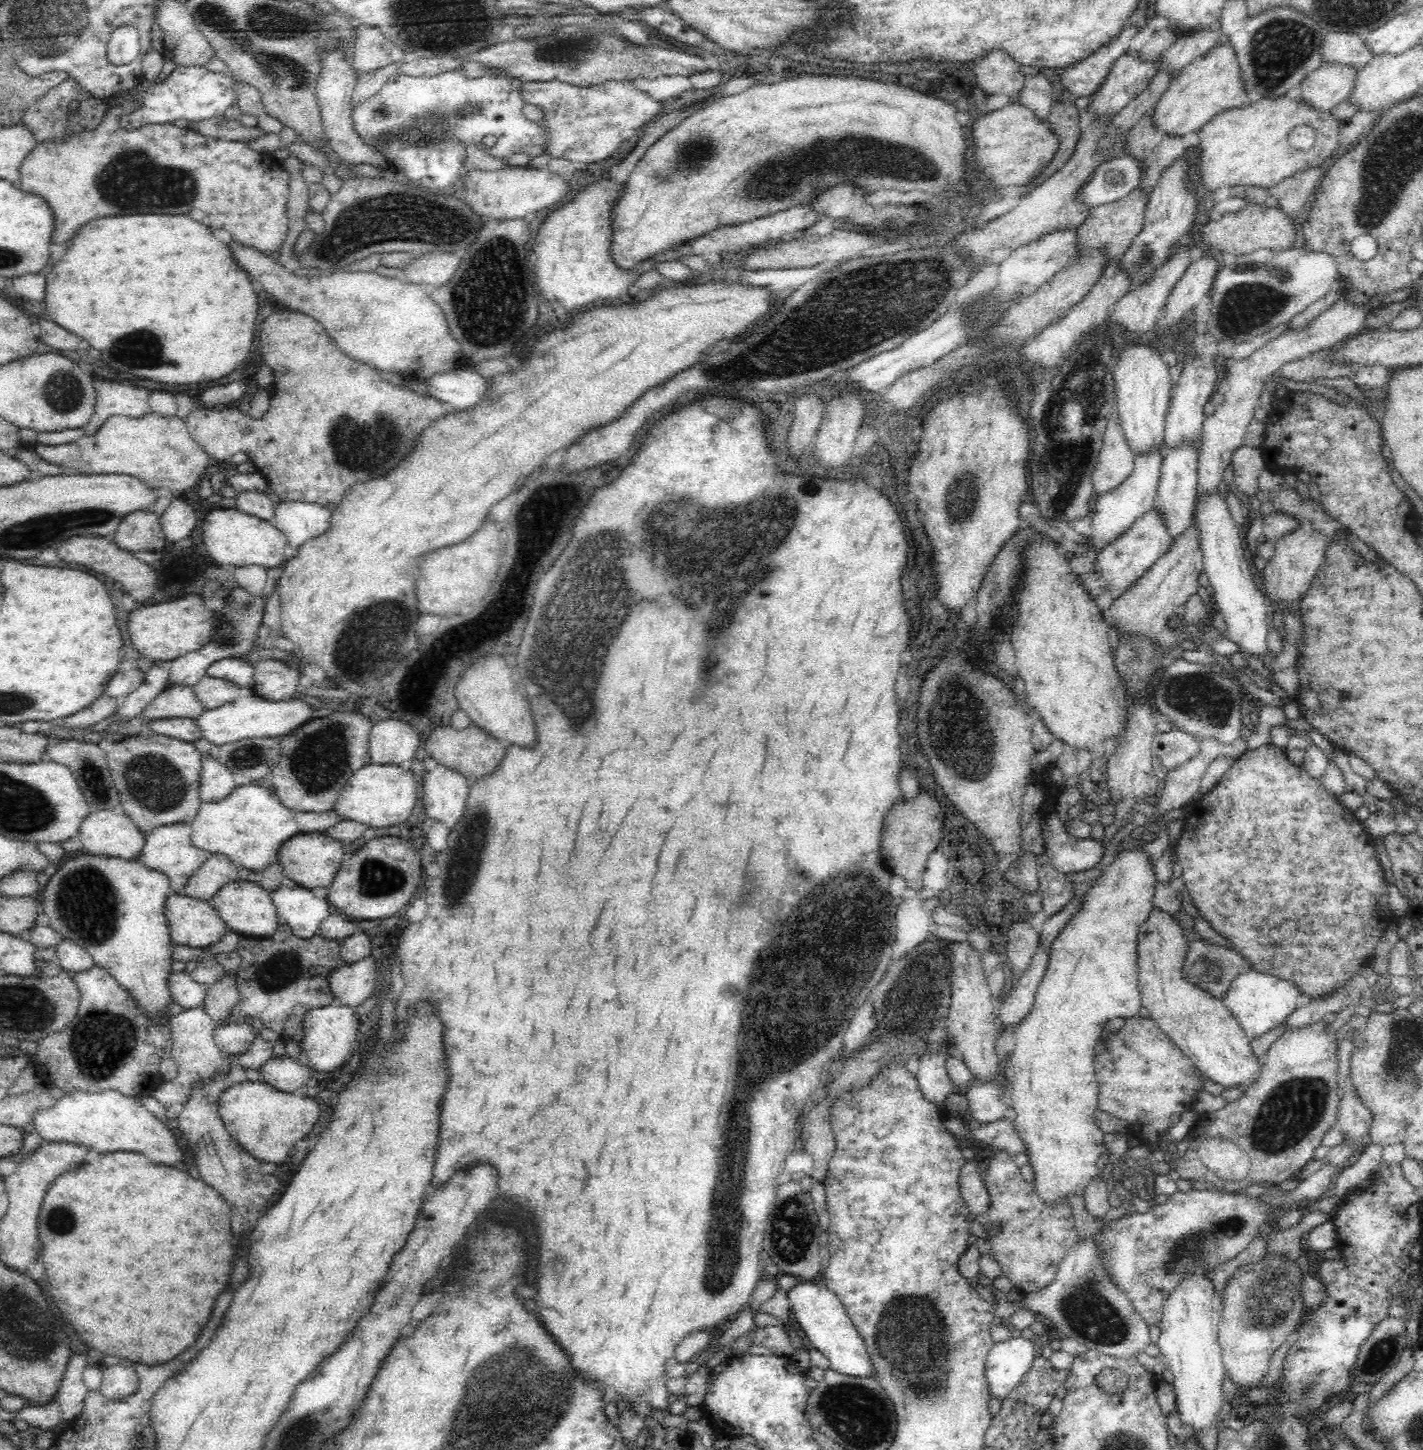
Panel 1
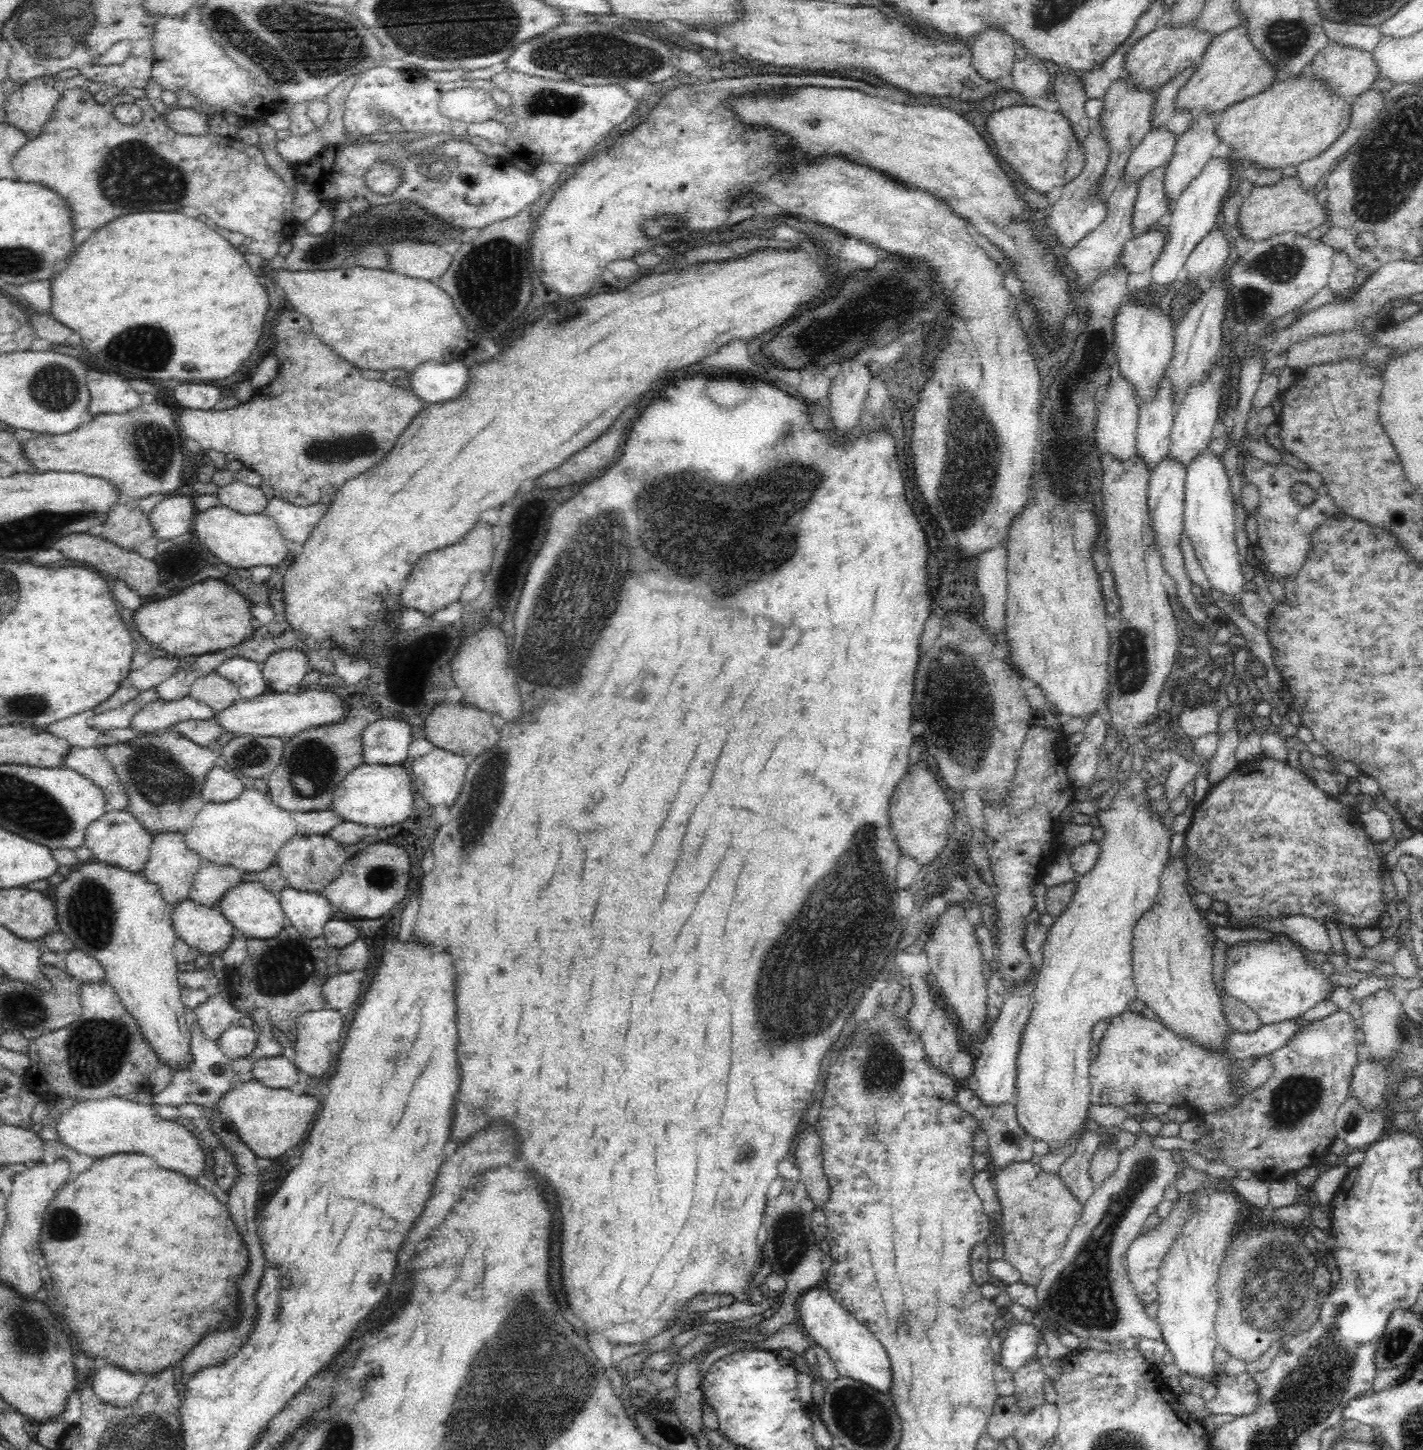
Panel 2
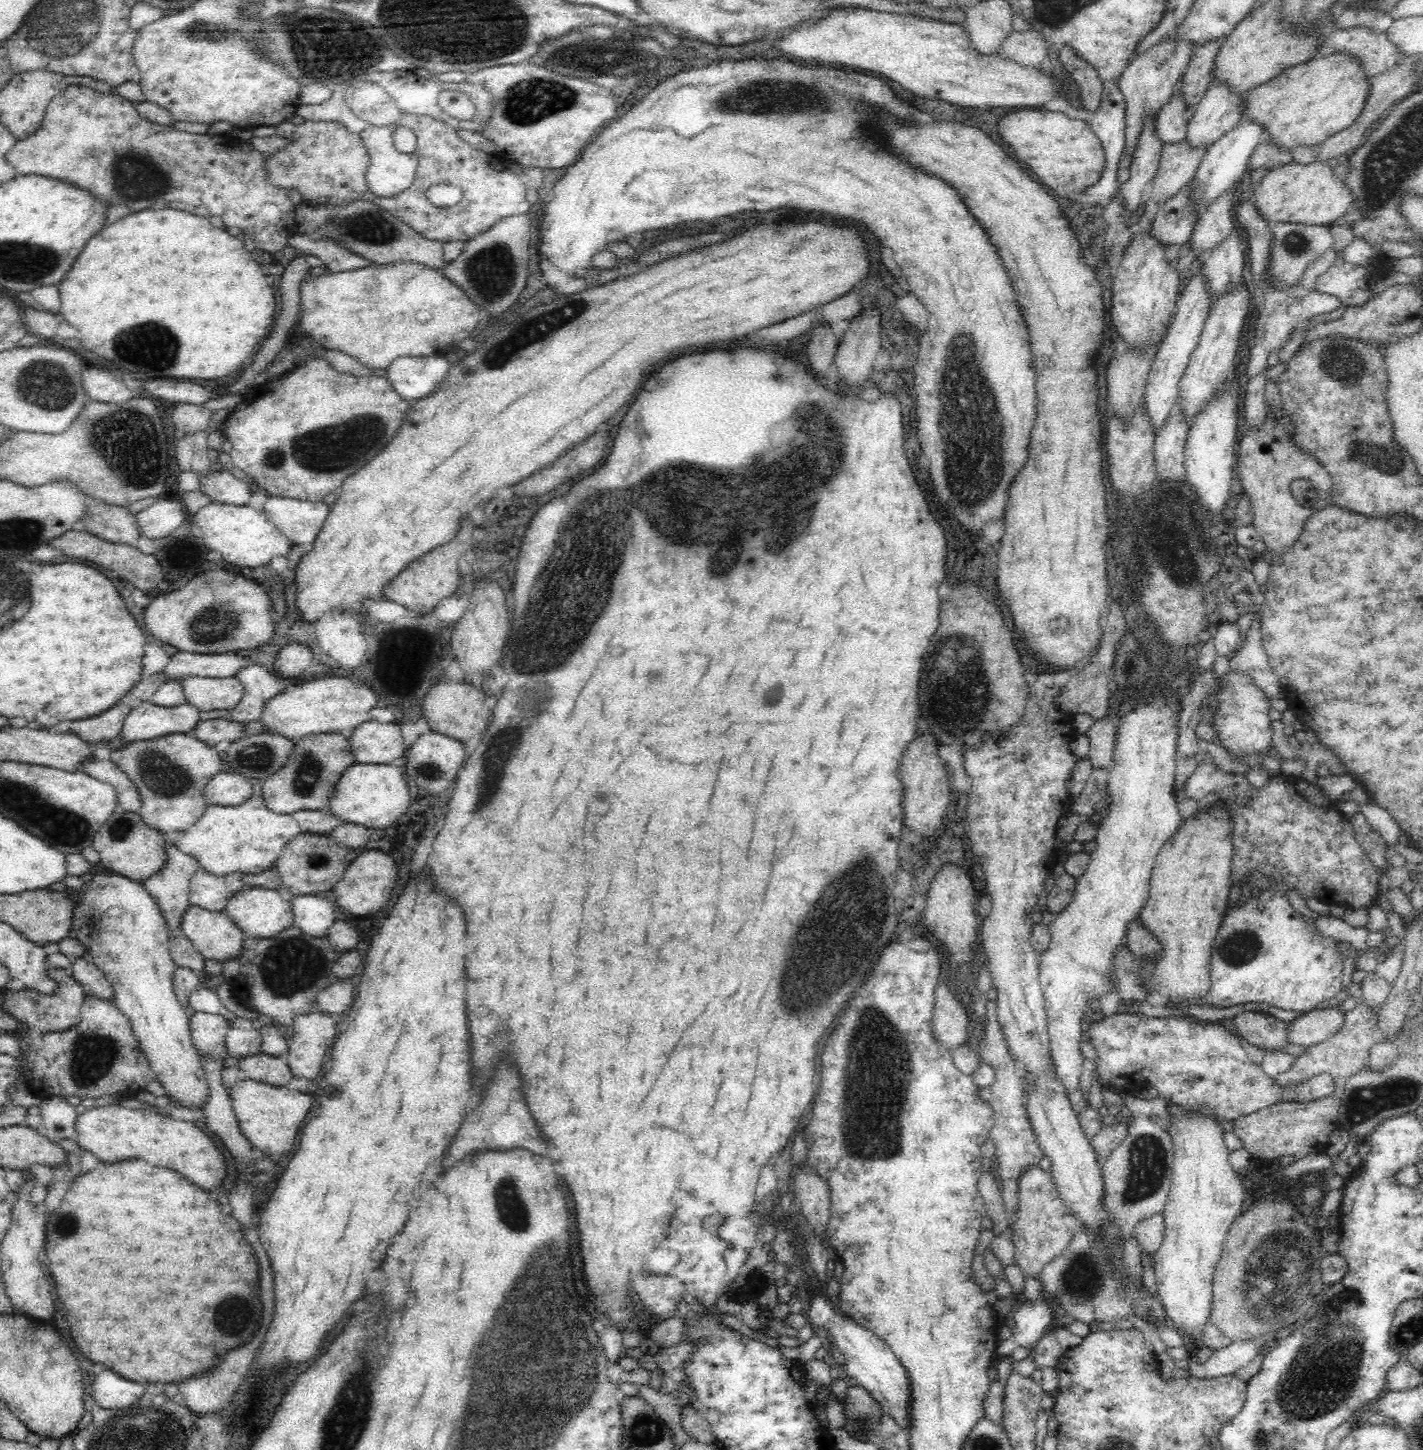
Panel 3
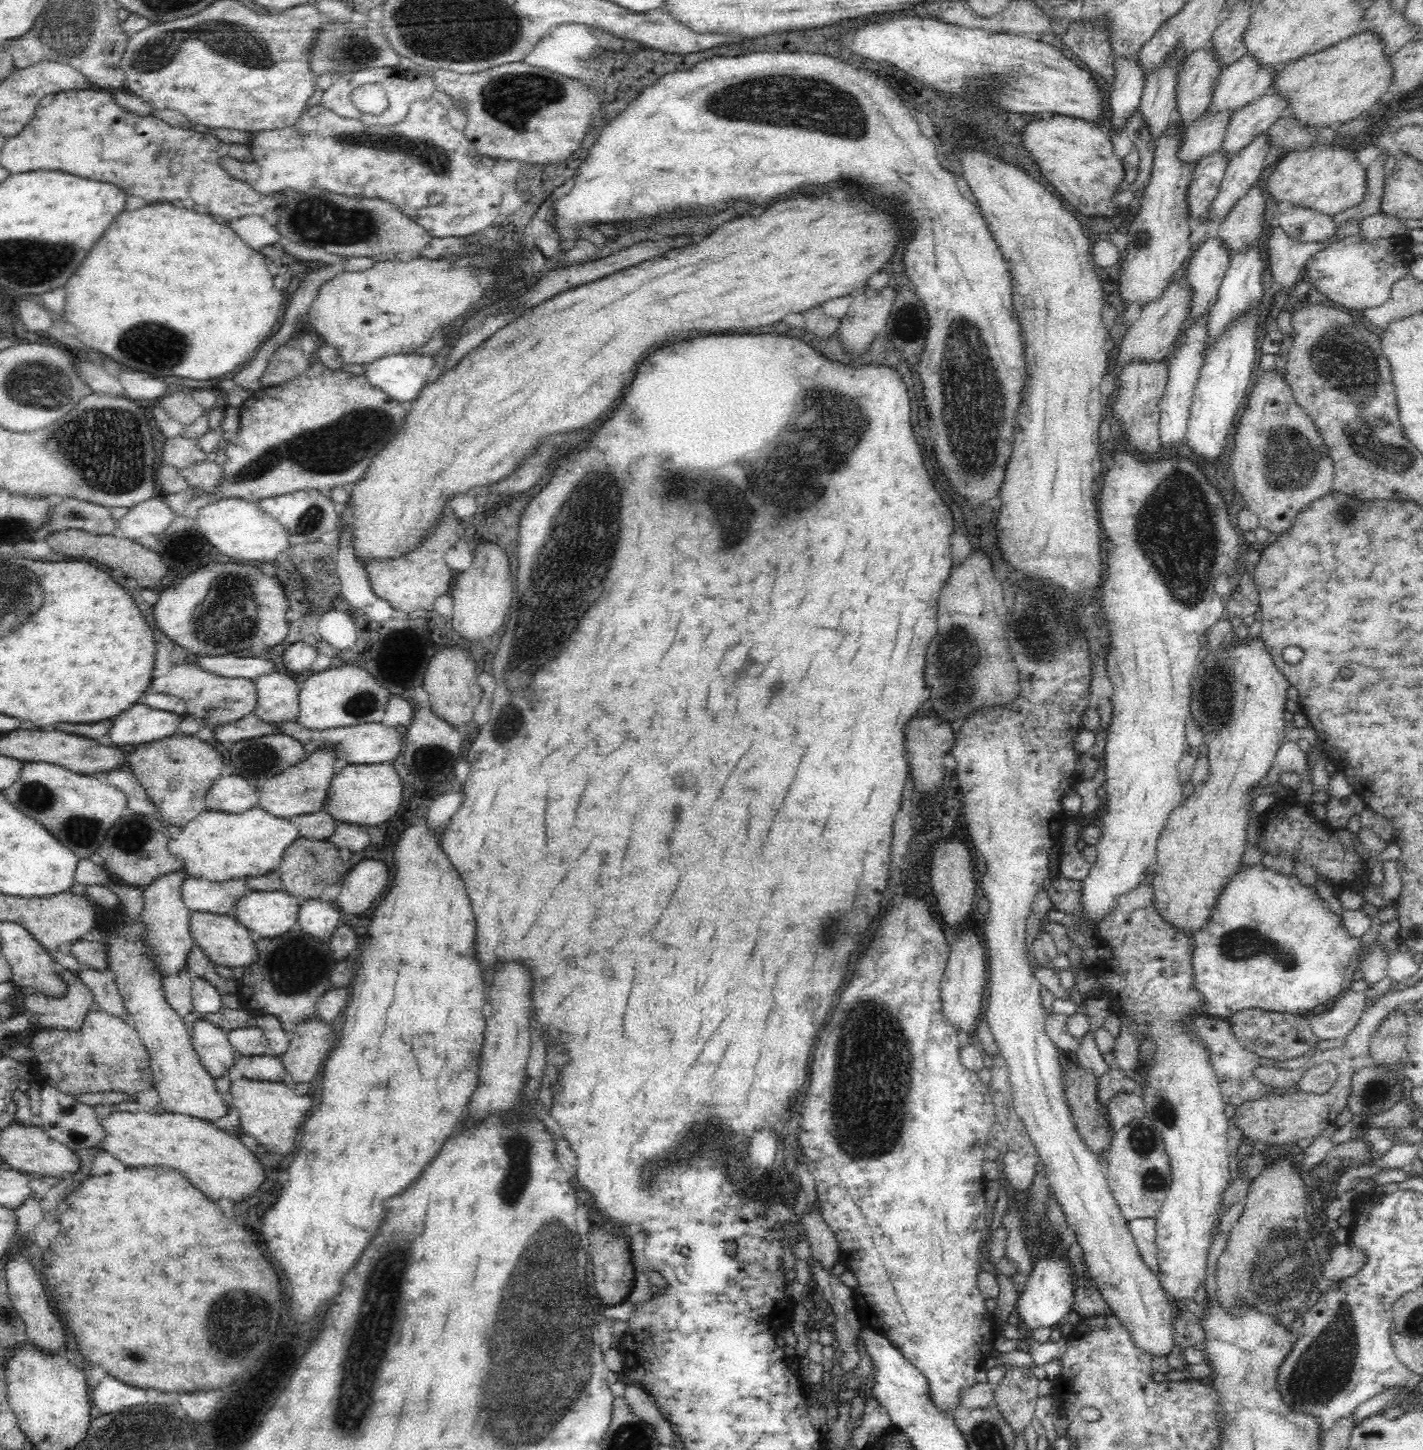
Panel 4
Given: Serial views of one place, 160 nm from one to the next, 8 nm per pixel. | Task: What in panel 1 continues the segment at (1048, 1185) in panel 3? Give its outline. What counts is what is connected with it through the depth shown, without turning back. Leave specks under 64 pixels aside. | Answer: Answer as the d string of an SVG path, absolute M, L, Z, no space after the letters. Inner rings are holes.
M994 1150L987 1168L983 1182L990 1197L990 1206L985 1212L989 1218L986 1226L991 1231L988 1237L991 1248L988 1253L992 1259L996 1259L1000 1271L1014 1286L1026 1293L1042 1290L1055 1279L1062 1259L1077 1241L1070 1203L1042 1203L1035 1184L1021 1179L1020 1169L1014 1163L1013 1156L1006 1152Z

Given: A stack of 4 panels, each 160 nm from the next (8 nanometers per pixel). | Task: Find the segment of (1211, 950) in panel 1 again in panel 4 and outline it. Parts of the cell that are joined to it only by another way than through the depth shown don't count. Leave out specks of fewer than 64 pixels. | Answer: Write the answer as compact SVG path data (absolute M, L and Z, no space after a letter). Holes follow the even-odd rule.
M1249 1008L1235 1012L1225 1018L1244 1049L1258 1054L1258 1057L1288 1061L1311 1053L1311 1048L1318 1042L1310 1030L1310 1022L1301 1015L1266 1011L1261 1008Z

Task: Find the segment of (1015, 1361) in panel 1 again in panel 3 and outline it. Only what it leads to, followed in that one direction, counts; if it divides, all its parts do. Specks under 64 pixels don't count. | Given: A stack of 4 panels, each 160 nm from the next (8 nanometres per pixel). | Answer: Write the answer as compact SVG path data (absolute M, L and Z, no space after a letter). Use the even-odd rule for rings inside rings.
M1044 1296L1022 1304L1015 1312L1016 1326L1012 1328L1010 1338L998 1342L997 1357L1010 1356L1017 1347L1027 1348L1031 1351L1044 1336L1051 1318L1052 1303Z

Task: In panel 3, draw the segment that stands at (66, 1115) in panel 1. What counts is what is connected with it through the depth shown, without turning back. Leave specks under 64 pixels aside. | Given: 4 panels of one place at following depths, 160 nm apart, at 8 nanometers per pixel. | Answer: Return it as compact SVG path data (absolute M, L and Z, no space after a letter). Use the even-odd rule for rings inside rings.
M121 1105L94 1107L76 1116L76 1142L104 1163L144 1159L152 1166L161 1166L186 1176L196 1186L210 1190L222 1184L226 1162L218 1146L190 1121L174 1119L163 1111L145 1107L140 1110Z

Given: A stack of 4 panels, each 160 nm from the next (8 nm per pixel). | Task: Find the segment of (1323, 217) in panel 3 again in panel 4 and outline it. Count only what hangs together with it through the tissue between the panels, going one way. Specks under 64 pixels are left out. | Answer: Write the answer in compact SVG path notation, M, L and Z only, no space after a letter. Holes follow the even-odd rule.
M1336 143L1320 150L1309 147L1302 152L1290 152L1280 158L1271 174L1265 176L1266 192L1273 202L1290 202L1294 206L1334 217L1362 202L1366 190L1367 171L1353 157L1353 153Z

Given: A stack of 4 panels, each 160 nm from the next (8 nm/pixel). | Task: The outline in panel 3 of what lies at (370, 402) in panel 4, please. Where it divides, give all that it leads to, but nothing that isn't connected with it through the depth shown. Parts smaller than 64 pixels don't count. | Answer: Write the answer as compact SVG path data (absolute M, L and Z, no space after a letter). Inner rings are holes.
M307 333L292 345L306 349L310 358L300 366L294 366L291 372L253 387L214 431L230 442L231 464L254 480L250 484L252 487L262 486L270 497L318 502L326 494L336 492L346 478L366 466L374 458L374 448L376 454L382 452L402 426L412 403L402 398L385 377L358 378L336 371L323 357L323 346Z

